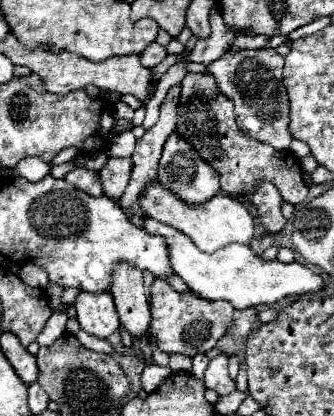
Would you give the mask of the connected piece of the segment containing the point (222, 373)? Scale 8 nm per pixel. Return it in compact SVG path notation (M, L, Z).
M218 355L218 357L210 359L206 375L204 375L204 385L208 389L216 391L220 397L228 395L236 389L236 383L228 375L228 357L226 355Z

